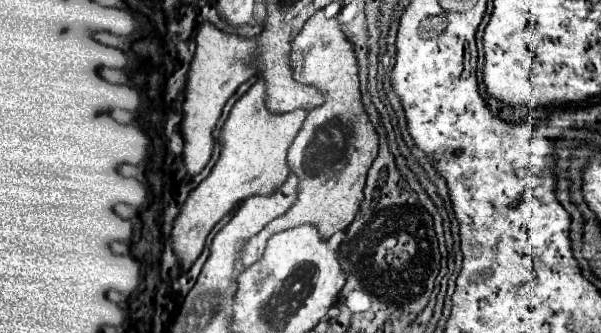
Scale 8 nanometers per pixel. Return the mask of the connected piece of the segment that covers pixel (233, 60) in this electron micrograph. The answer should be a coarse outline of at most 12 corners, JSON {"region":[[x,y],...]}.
{"region":[[196,34],[182,106],[190,176],[212,156],[228,98],[254,76],[254,38]]}

